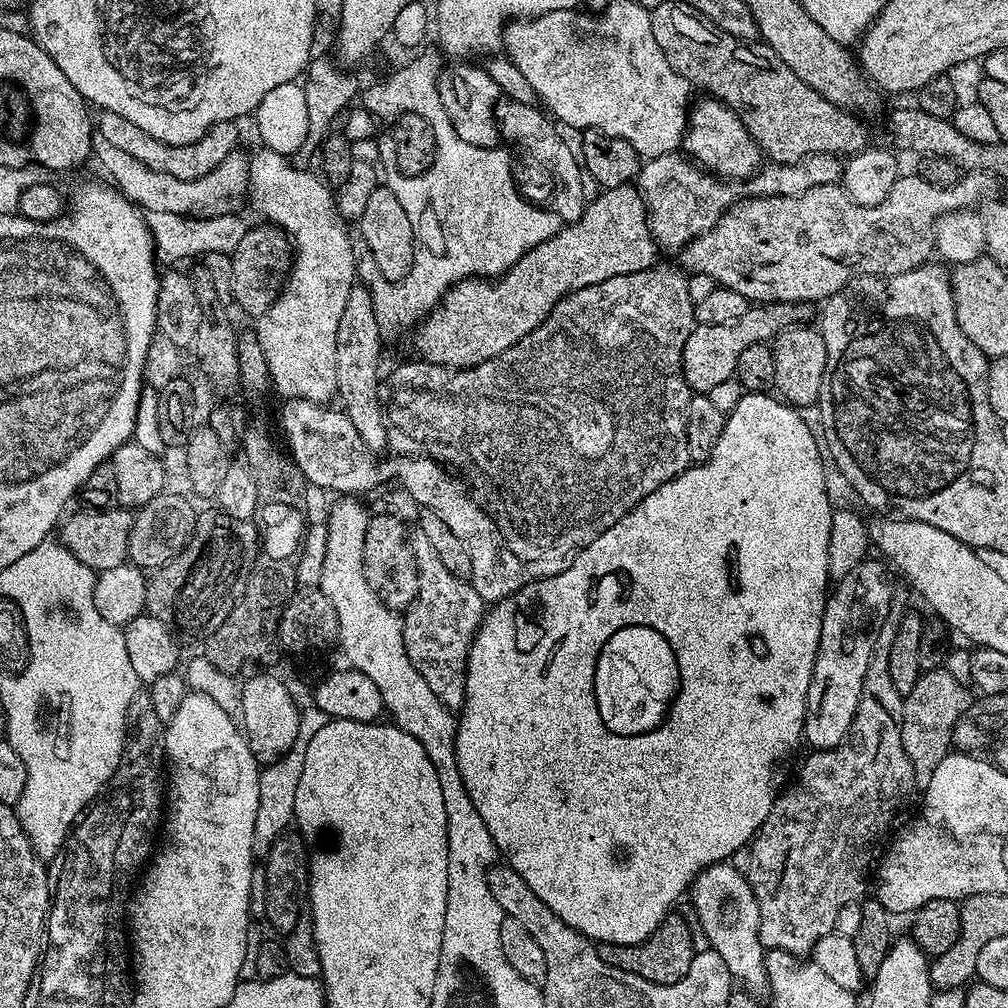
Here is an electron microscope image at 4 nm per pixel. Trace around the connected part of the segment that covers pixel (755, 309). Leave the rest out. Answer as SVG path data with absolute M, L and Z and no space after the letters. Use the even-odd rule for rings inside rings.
M765 304L749 307L738 322L726 326L706 326L697 324L684 347L684 377L688 387L696 394L712 394L719 384L735 377L738 358L746 346L754 346L771 341L783 329L791 328L804 316L803 304Z

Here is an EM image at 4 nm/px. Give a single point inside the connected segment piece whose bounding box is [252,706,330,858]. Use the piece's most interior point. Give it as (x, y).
(278, 783)

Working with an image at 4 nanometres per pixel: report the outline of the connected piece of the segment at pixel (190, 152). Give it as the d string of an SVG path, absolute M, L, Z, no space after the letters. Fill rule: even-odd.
M104 110L99 115L98 134L102 138L106 138L106 142L111 142L113 146L118 146L118 150L130 154L130 158L138 158L138 162L142 162L150 170L183 180L193 180L210 174L231 152L237 151L239 144L236 143L240 140L241 125L227 120L218 122L213 128L208 129L208 133L198 142L175 148L166 142L158 142L154 138L150 138L150 134L146 134L146 130L138 130L138 126L134 126L134 122L122 118L118 114Z

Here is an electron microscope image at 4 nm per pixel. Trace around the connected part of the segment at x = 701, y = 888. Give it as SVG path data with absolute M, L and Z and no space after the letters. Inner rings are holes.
M731 862L712 864L696 875L690 889L700 928L708 939L707 947L717 952L726 962L733 981L740 980L745 989L767 989L768 975L764 965L766 949L760 940L760 911L754 898L754 890L748 884L748 877Z

